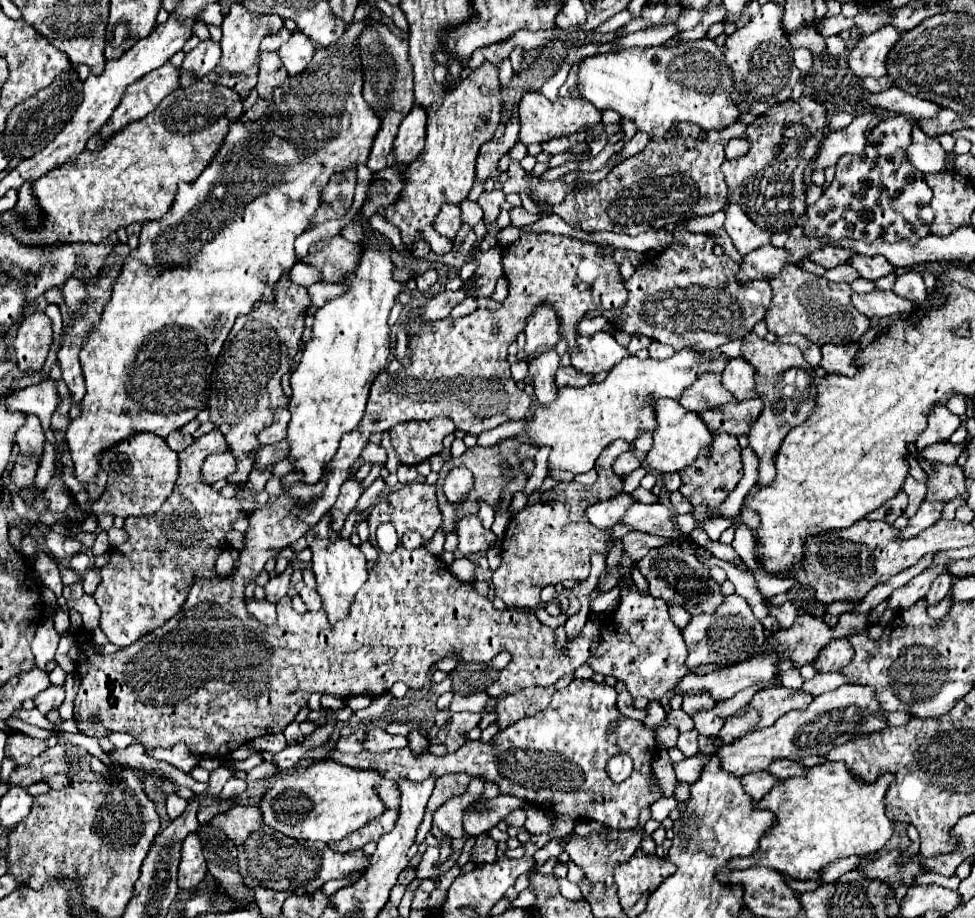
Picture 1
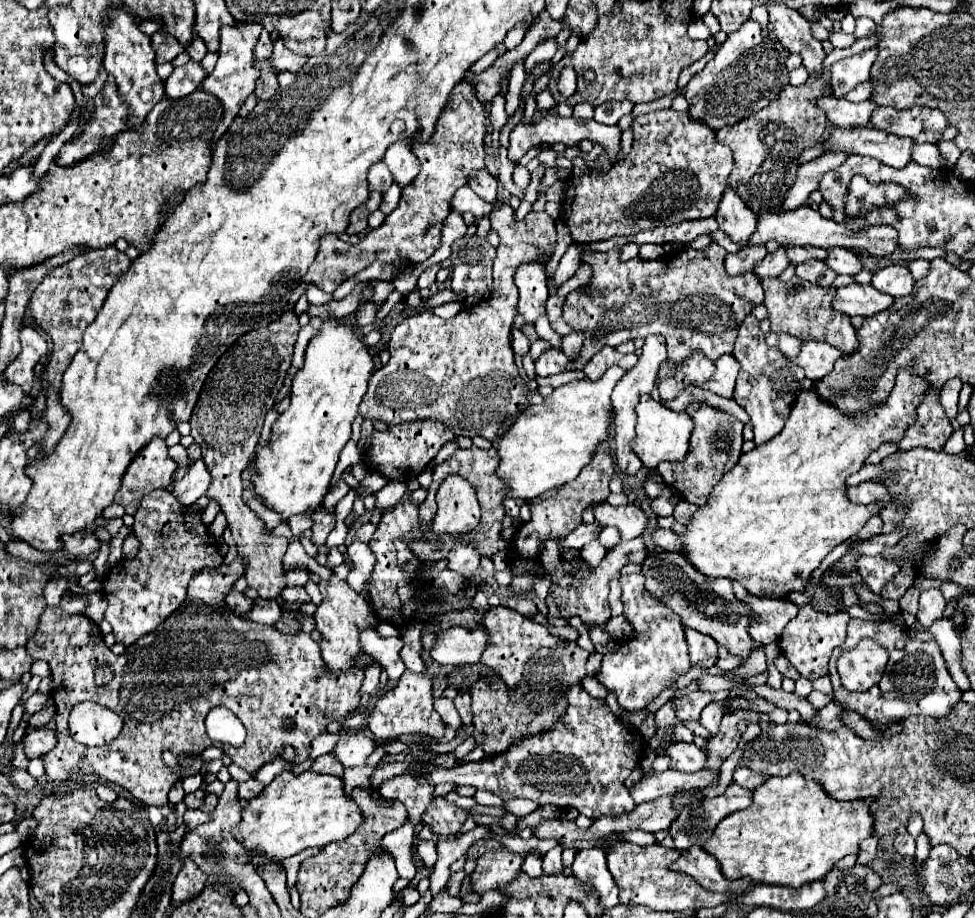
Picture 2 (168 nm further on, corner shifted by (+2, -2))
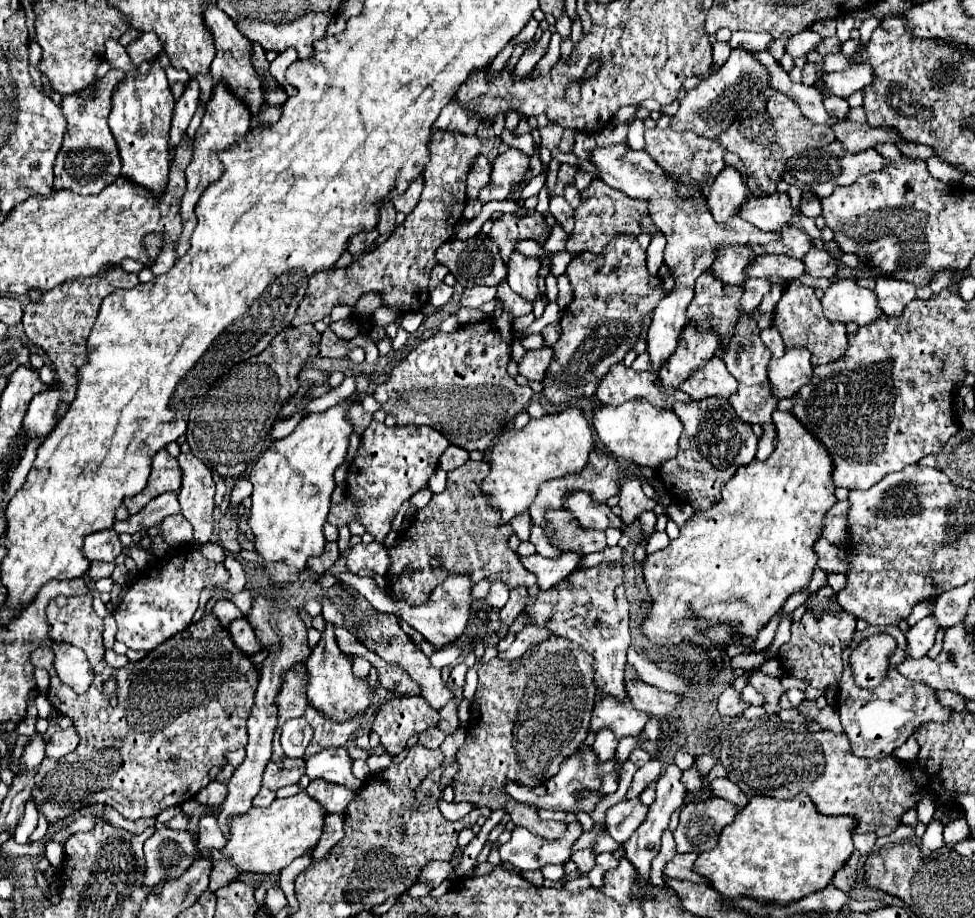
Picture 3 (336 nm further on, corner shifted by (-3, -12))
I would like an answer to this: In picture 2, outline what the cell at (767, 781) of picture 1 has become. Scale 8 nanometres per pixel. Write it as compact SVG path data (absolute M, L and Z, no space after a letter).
M731 783L727 787L727 791L719 797L711 797L711 799L695 799L691 805L687 805L679 817L673 821L671 829L669 829L669 837L663 839L661 845L665 847L671 847L671 849L677 849L677 851L683 851L683 849L689 849L691 845L703 845L715 831L717 823L721 819L725 819L729 813L735 813L737 809L745 809L751 805L751 791L745 791L743 787L739 787L737 783Z

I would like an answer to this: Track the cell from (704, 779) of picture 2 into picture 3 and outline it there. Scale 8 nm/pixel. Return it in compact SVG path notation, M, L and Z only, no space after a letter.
M640 799L620 801L606 811L606 831L618 843L624 843L646 821L646 815L648 807Z

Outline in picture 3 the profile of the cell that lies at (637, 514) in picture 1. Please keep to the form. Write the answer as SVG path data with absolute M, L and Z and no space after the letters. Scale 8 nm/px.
M572 493L566 499L566 509L578 517L584 529L600 529L606 531L608 527L620 529L620 517L616 517L606 503L590 501L588 493Z

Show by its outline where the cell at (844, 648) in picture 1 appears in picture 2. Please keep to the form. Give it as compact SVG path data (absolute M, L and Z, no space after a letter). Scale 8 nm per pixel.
M805 605L805 607L801 607L799 615L793 621L789 621L787 627L783 629L783 635L779 637L779 649L805 679L815 681L823 675L821 671L827 669L831 651L837 645L845 643L845 629L847 629L849 619L851 617L845 611L825 615L825 613L815 611L811 605Z

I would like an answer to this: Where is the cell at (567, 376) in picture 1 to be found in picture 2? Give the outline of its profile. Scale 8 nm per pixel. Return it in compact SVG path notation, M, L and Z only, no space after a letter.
M549 347L535 361L535 373L543 375L543 377L553 375L553 373L561 373L561 371L567 371L567 363L569 363L569 357L563 351Z

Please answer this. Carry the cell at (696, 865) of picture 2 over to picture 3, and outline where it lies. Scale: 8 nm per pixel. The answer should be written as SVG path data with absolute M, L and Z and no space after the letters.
M686 853L686 855L674 855L674 859L666 865L664 875L670 879L680 879L680 881L692 881L692 883L702 883L710 887L710 881L694 871L694 855L696 853Z

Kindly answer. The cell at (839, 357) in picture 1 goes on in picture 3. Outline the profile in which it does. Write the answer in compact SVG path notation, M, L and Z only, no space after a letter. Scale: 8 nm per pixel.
M786 349L786 355L780 359L772 359L768 367L770 383L774 391L782 397L790 397L800 391L802 385L808 385L812 379L812 363L808 349Z

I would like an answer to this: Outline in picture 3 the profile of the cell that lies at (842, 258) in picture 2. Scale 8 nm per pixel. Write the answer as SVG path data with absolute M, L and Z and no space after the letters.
M812 247L802 261L804 261L806 269L808 269L808 275L812 275L812 277L826 277L826 279L838 277L836 257L832 257L826 249Z

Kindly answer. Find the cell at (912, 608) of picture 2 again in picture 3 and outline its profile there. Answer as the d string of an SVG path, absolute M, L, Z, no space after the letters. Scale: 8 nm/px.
M926 599L926 601L916 603L916 605L914 605L914 609L912 609L912 613L910 613L910 617L908 617L908 625L910 625L910 627L912 627L912 625L916 625L922 617L930 615L930 613L932 613L932 609L934 609L934 601L932 601L932 599Z

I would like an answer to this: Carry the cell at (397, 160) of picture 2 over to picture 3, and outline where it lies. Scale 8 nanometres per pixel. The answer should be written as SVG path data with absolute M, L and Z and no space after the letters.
M420 175L420 177L416 177L416 179L408 185L408 189L406 189L402 195L398 195L396 191L390 191L390 199L392 199L392 203L394 203L394 207L396 207L398 211L410 213L410 211L414 209L414 205L418 203L420 195L422 195L422 189L424 189L424 177Z

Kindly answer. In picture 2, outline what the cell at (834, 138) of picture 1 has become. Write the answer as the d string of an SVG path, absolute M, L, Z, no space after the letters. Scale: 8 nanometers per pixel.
M825 153L817 159L813 159L811 163L805 163L797 169L797 179L793 181L793 185L789 187L789 195L785 197L785 203L781 205L783 211L793 211L797 207L801 207L803 203L807 203L805 199L809 199L809 195L819 187L821 177L831 171L837 169L847 155L843 153Z

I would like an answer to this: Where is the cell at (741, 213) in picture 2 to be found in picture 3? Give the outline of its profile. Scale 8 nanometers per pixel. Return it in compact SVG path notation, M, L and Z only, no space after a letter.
M726 167L710 185L710 213L712 217L726 225L732 217L738 215L740 207L748 201L748 189L742 183L742 177L736 169Z

